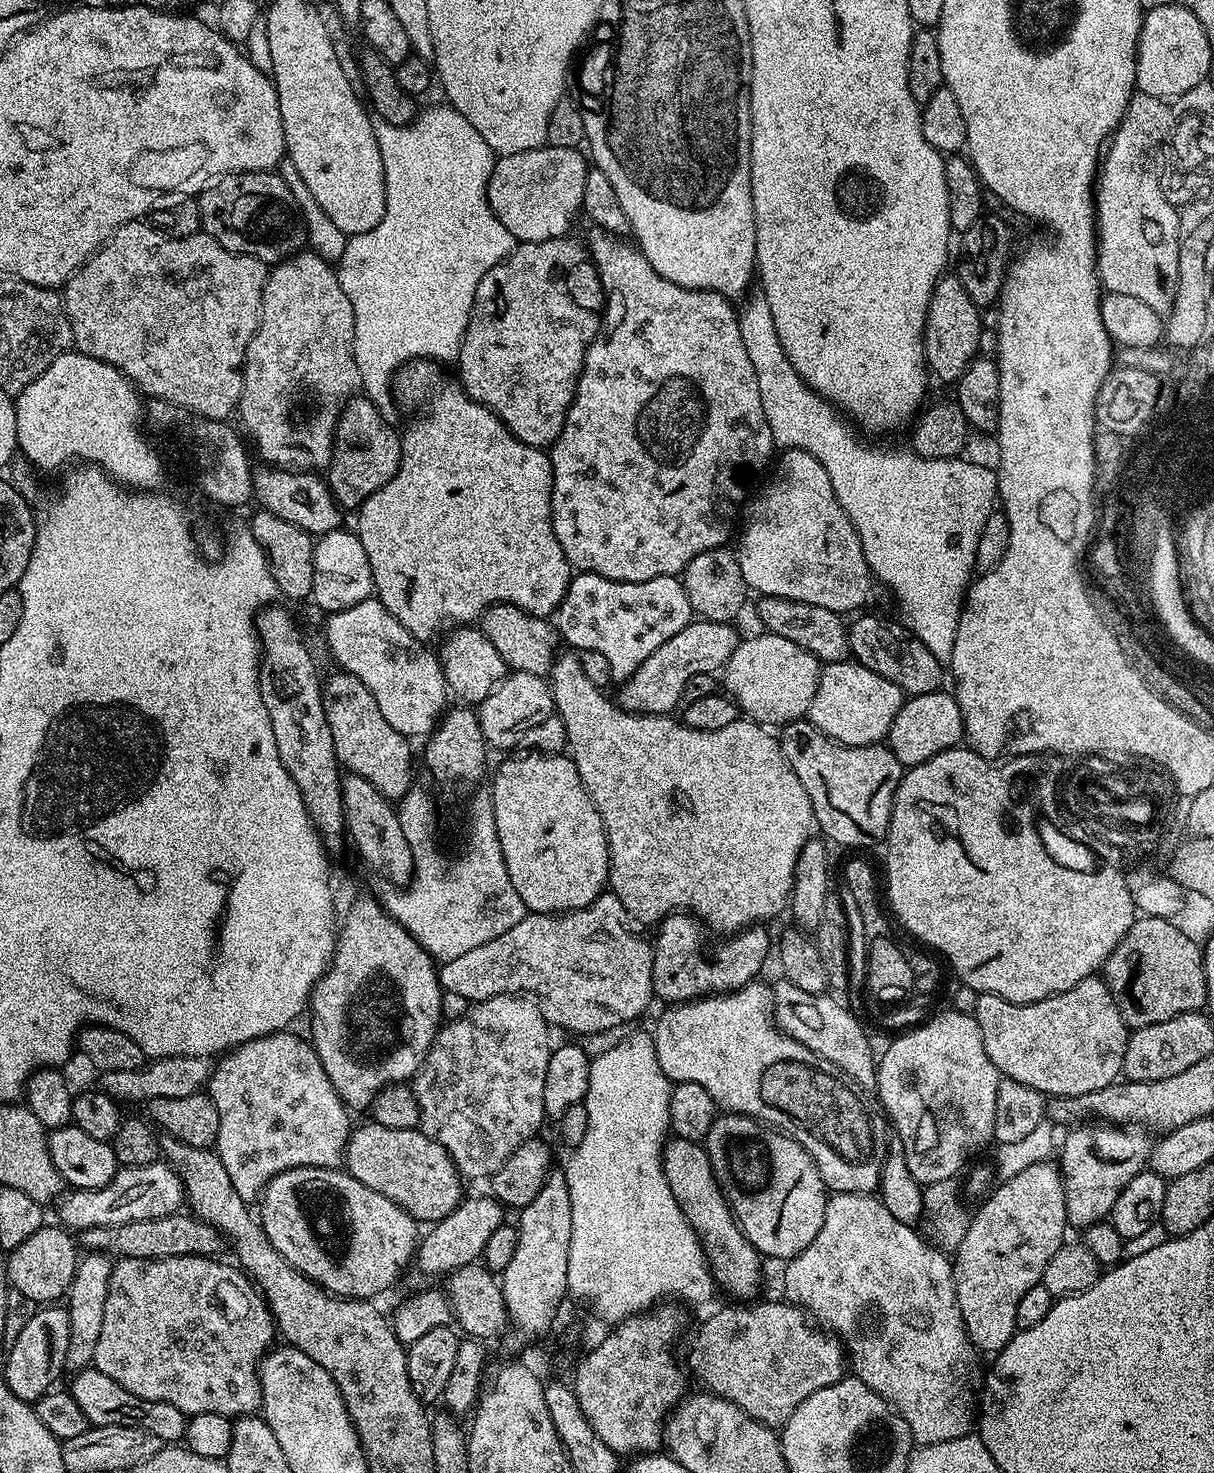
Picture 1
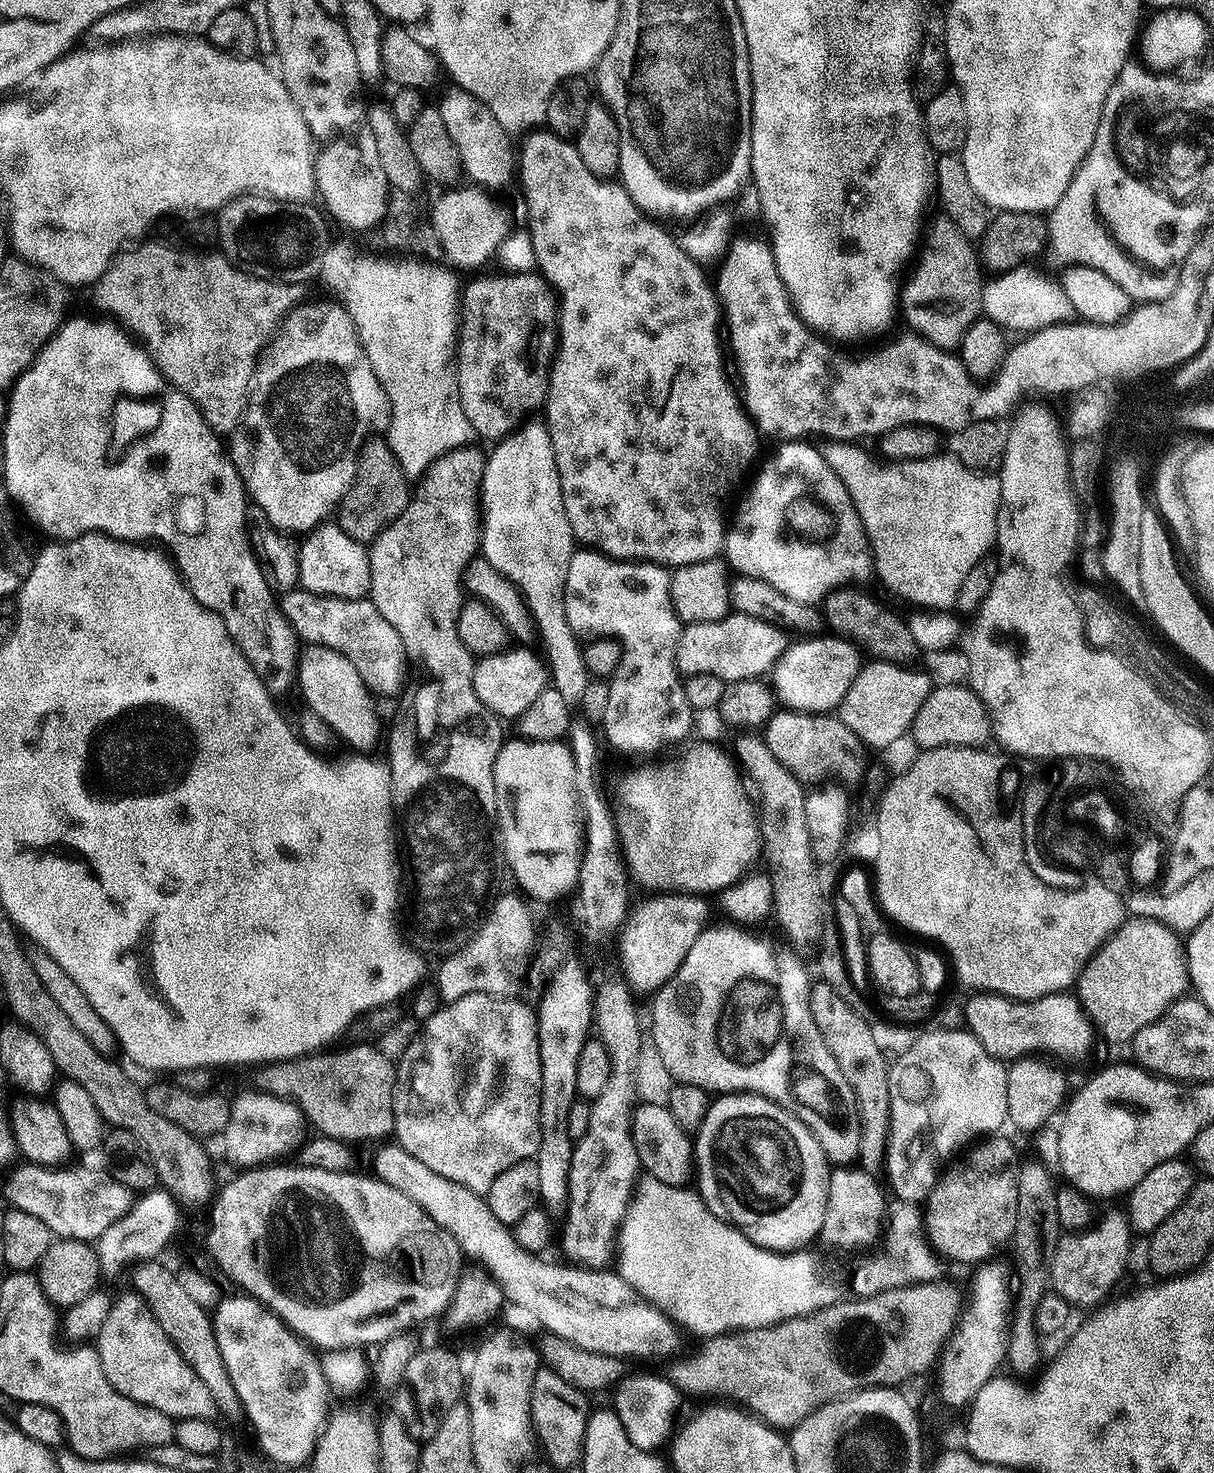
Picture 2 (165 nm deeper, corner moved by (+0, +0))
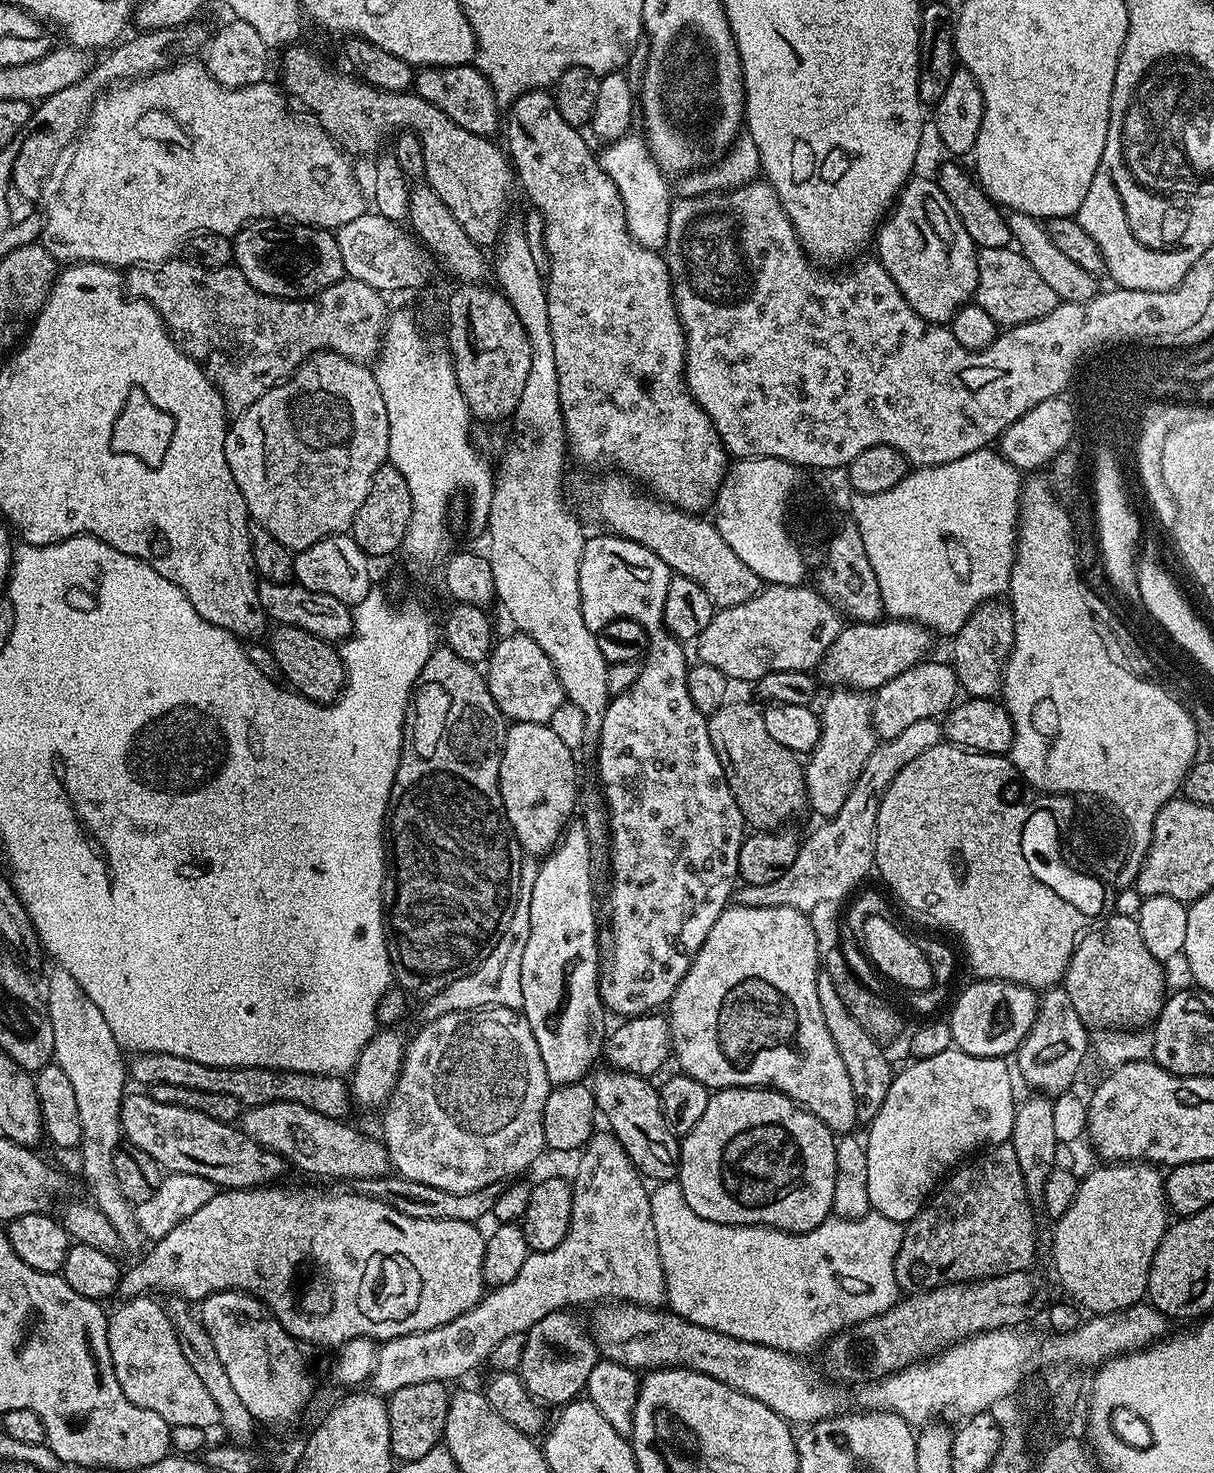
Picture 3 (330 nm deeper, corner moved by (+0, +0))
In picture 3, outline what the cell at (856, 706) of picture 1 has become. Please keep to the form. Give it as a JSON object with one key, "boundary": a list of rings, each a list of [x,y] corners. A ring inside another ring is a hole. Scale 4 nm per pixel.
{"boundary":[[[948,662],[928,663],[918,663],[875,689],[872,700],[872,726],[881,741],[895,738],[906,726],[911,726],[914,722],[939,717],[939,712],[947,713],[957,703],[958,681],[955,668]]]}

